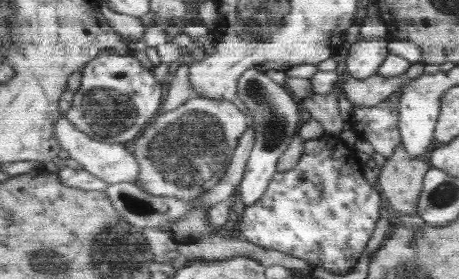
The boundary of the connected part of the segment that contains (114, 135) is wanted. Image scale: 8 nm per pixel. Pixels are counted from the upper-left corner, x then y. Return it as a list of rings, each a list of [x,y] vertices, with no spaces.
[[[105,52],[82,69],[81,85],[74,93],[65,118],[92,139],[131,145],[161,104],[163,88],[150,70],[145,70],[131,54]]]

